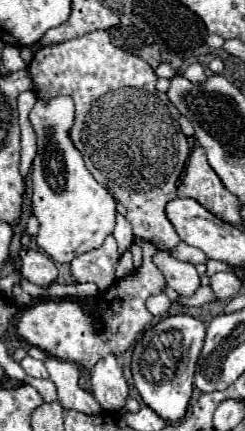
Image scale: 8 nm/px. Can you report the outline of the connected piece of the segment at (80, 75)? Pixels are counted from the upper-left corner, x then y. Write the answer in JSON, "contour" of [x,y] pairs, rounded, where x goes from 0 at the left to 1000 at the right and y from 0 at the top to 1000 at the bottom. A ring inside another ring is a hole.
{"contour":[[[429,70],[363,74],[331,88],[298,88],[249,102],[176,107],[135,125],[135,139],[110,148],[110,162],[135,186],[135,213],[151,227],[208,232],[233,223],[290,223],[306,237],[306,283],[282,302],[282,320],[306,343],[331,353],[355,394],[380,413],[445,436],[469,459],[478,492],[535,520],[551,552],[616,561],[649,575],[706,580],[739,557],[673,497],[682,469],[722,459],[722,422],[755,390],[771,362],[771,334],[722,288],[722,251],[682,232],[673,218],[633,209],[633,167],[624,158],[510,116],[453,102]]]}

